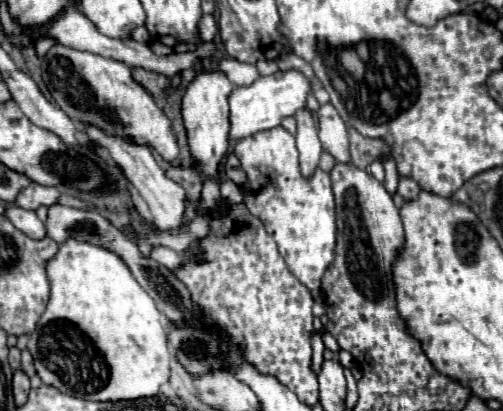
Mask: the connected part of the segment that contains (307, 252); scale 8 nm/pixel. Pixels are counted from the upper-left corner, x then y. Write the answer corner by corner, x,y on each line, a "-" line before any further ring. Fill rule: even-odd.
282,126
266,130
266,132
258,132
254,136
248,136
236,142
234,154
238,156
242,170
246,174
246,184
242,186
246,208
250,210
252,216
256,216
264,224
266,232
276,240
278,252
282,254
288,270
310,290
320,288
320,280
324,272
334,262
334,248
336,248
336,206
334,206
330,174
324,172
322,168
316,168
310,178
304,178
300,174
296,140

